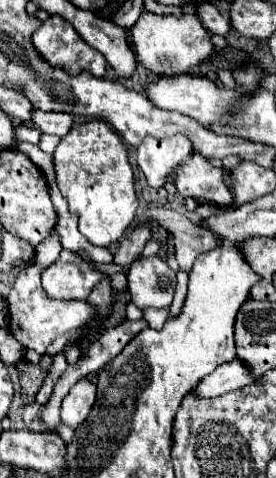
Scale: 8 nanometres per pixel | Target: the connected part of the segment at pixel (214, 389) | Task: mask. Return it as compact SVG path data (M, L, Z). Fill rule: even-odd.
M236 357L234 361L224 363L214 373L206 375L196 385L196 389L198 389L198 395L202 395L202 397L218 397L222 393L246 387L250 383L254 383L252 369L248 369L246 363Z

